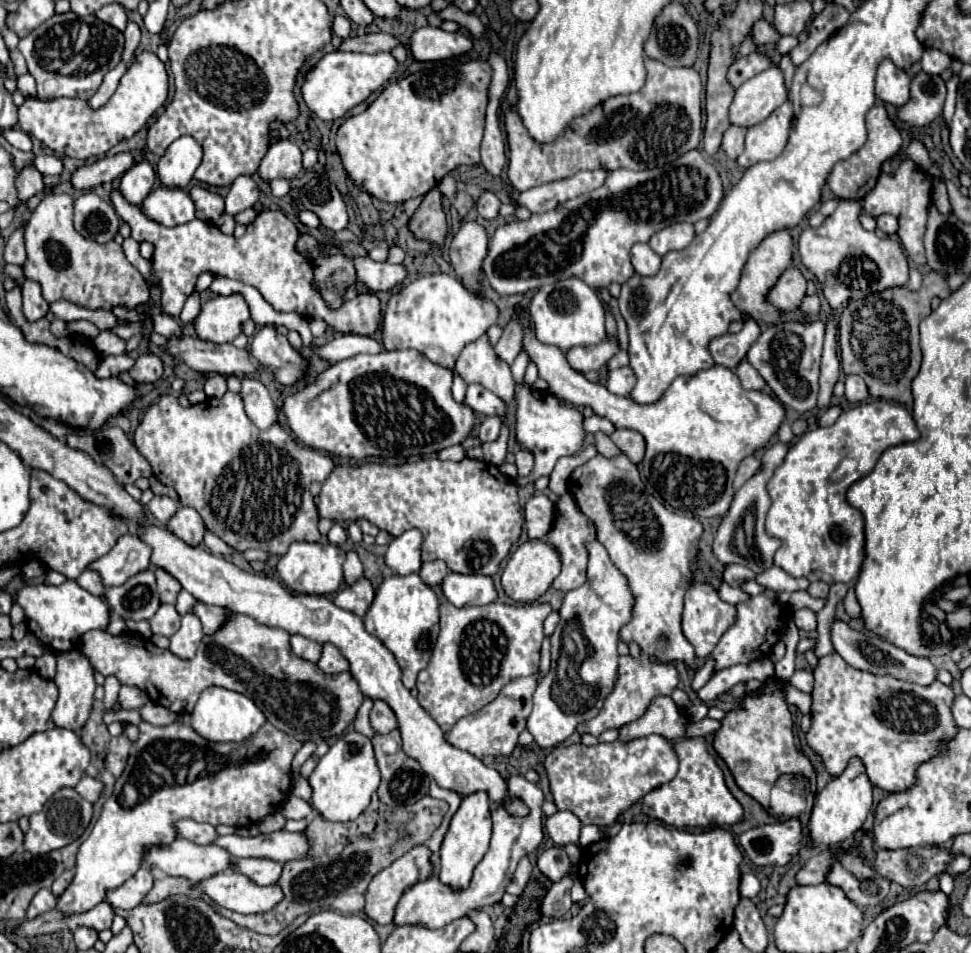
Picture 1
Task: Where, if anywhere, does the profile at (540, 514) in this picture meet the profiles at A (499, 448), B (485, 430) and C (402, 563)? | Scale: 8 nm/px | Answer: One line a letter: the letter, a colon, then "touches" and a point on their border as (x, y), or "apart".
A: apart
B: apart
C: apart

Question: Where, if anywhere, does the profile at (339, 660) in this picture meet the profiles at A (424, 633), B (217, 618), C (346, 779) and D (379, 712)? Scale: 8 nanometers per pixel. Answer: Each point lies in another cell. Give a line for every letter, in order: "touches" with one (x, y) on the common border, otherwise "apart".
A: apart
B: apart
C: apart
D: apart

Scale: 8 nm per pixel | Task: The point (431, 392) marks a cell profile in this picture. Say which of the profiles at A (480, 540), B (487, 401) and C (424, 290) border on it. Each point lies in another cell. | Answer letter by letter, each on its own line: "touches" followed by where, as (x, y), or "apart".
A: touches (372, 458)
B: touches (471, 408)
C: touches (421, 354)

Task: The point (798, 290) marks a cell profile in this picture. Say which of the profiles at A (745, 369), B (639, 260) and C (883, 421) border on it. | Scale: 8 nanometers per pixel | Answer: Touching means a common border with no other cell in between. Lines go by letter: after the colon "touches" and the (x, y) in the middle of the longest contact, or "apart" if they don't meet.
A: apart
B: apart
C: apart

